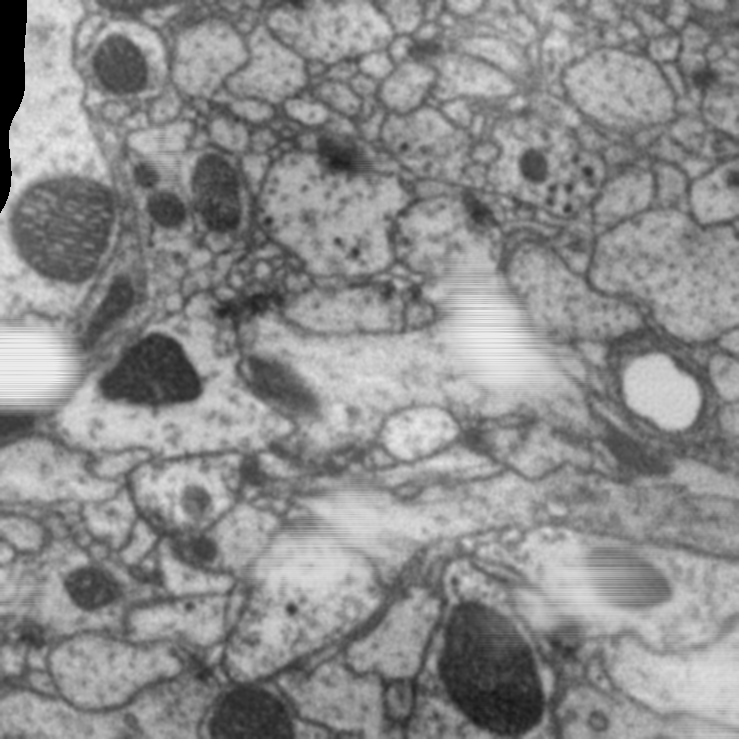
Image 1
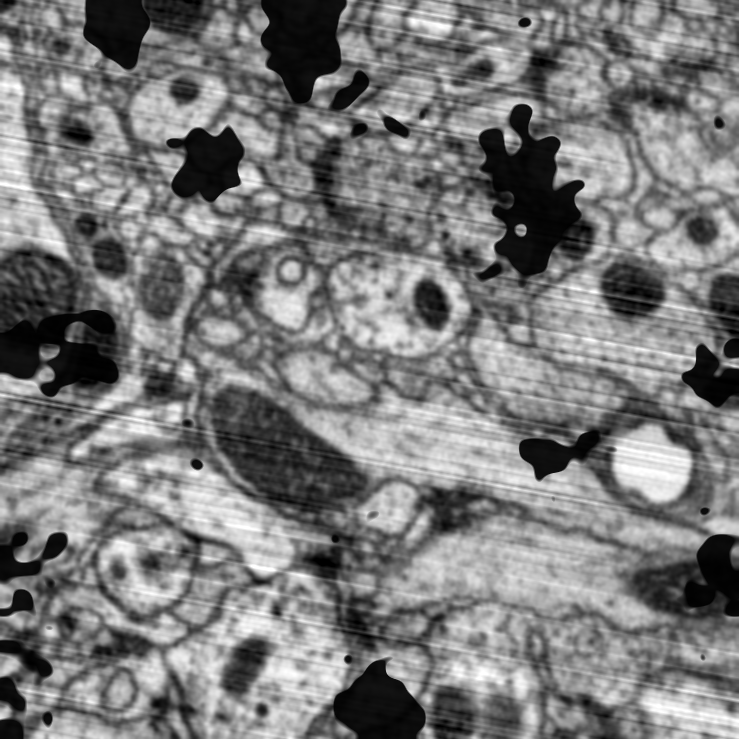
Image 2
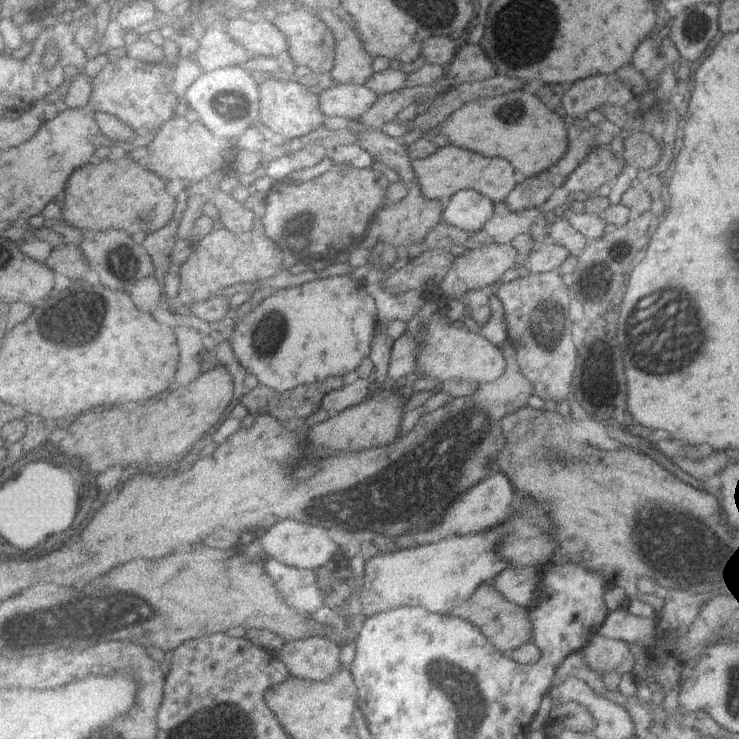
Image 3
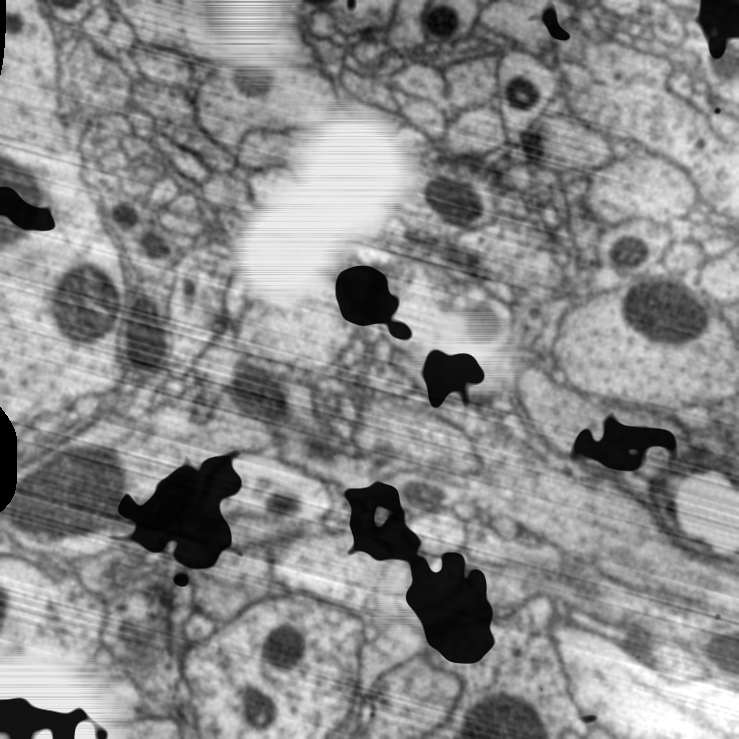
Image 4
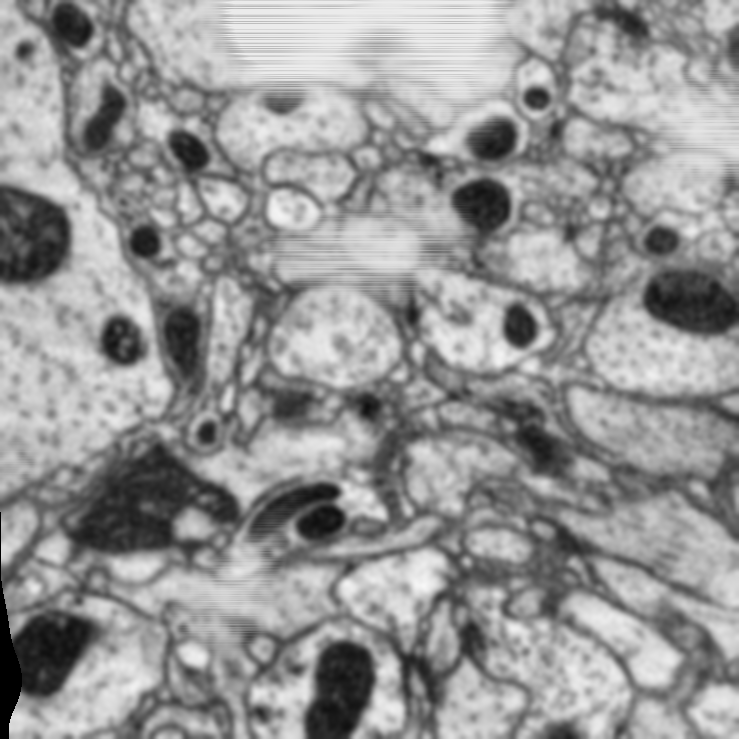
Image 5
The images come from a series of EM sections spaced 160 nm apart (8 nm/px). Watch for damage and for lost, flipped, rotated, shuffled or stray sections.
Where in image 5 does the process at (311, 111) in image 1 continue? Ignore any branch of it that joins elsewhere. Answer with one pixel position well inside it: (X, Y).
(287, 209)

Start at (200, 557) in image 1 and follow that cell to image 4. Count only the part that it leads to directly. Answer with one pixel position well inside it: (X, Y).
(234, 578)

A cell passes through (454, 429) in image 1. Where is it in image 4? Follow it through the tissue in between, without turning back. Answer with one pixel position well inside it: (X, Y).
(437, 532)

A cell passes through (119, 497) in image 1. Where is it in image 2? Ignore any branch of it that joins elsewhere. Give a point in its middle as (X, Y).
(77, 625)

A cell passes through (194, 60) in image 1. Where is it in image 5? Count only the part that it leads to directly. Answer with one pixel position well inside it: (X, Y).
(289, 113)

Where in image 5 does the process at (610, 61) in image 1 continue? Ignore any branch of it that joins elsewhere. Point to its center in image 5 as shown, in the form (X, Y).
(688, 181)

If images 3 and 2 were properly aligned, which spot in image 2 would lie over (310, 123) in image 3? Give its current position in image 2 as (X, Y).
(396, 93)

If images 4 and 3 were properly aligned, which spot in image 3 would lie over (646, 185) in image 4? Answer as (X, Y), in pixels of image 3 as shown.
(100, 195)

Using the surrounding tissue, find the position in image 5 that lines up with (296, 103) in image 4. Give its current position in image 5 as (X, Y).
(312, 118)

